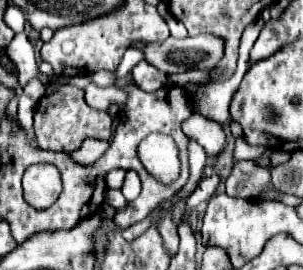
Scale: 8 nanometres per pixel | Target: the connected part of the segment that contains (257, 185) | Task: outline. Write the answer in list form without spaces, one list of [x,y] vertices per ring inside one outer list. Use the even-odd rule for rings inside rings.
[[[239,161],[225,181],[225,191],[231,197],[257,199],[269,189],[269,171],[253,165],[253,161]]]

